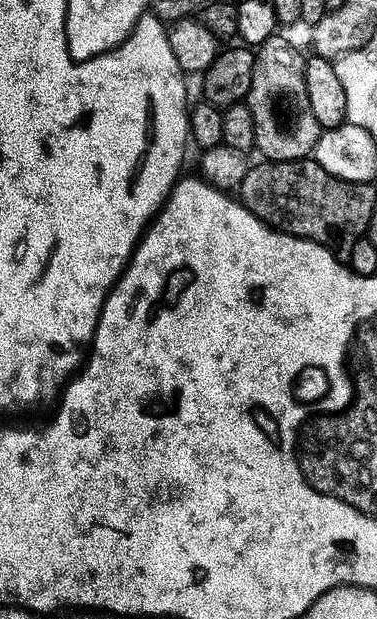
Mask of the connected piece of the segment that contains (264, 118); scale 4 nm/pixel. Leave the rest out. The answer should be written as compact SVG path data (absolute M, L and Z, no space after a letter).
M275 36L267 40L256 51L255 84L251 84L247 99L251 116L255 116L255 150L262 154L262 159L270 162L304 162L314 153L323 131L319 120L315 120L315 112L311 112L311 100L305 80L306 55L301 55L287 39L281 37Z

